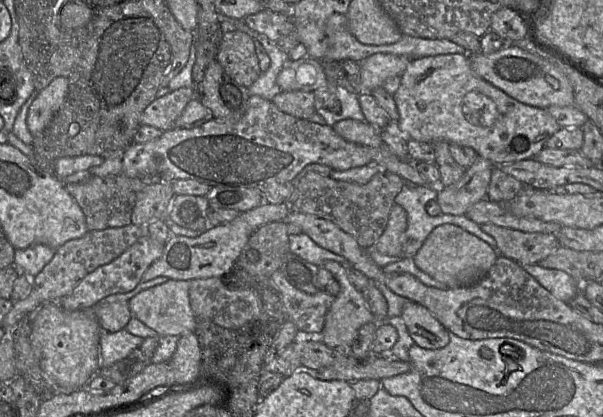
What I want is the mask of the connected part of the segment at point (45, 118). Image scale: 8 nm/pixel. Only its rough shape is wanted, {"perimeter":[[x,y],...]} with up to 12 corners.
{"perimeter":[[57,77],[29,108],[28,129],[40,134],[64,103],[68,79]]}

